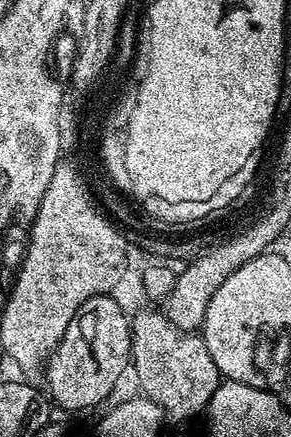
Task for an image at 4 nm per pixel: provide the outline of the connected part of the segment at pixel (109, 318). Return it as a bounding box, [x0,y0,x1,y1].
[45,294,131,412]

